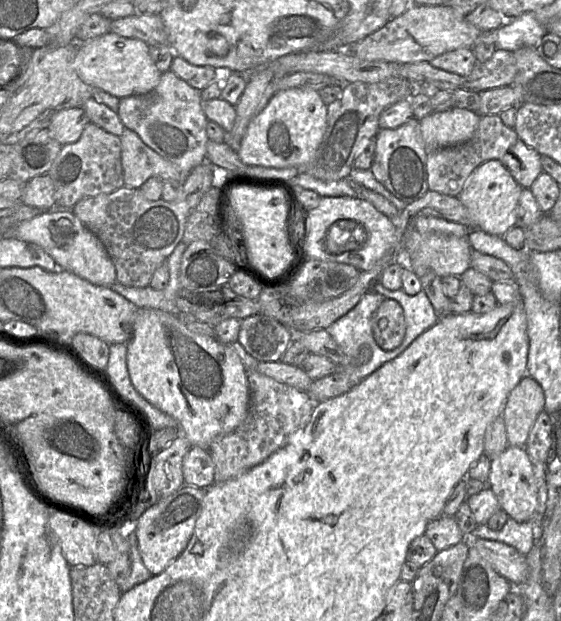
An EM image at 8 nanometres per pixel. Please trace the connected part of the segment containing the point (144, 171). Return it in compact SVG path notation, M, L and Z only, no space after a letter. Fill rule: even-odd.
M125 127L120 140L125 186L140 188L153 176L163 181L185 180L184 172L146 145L136 132Z

